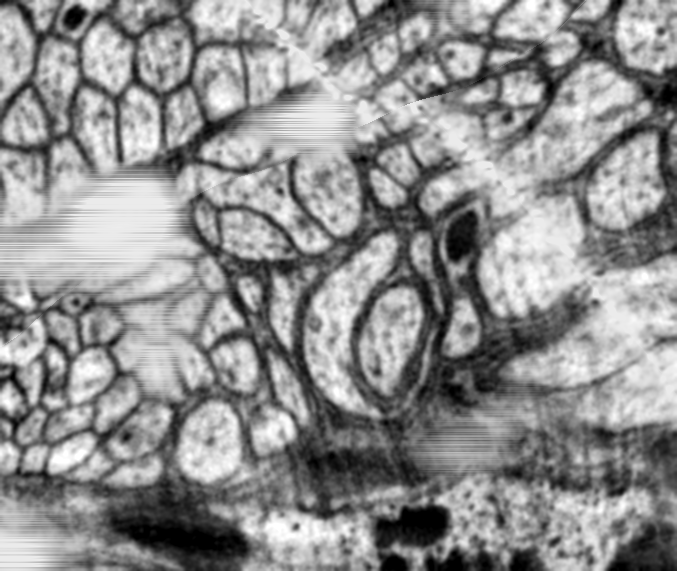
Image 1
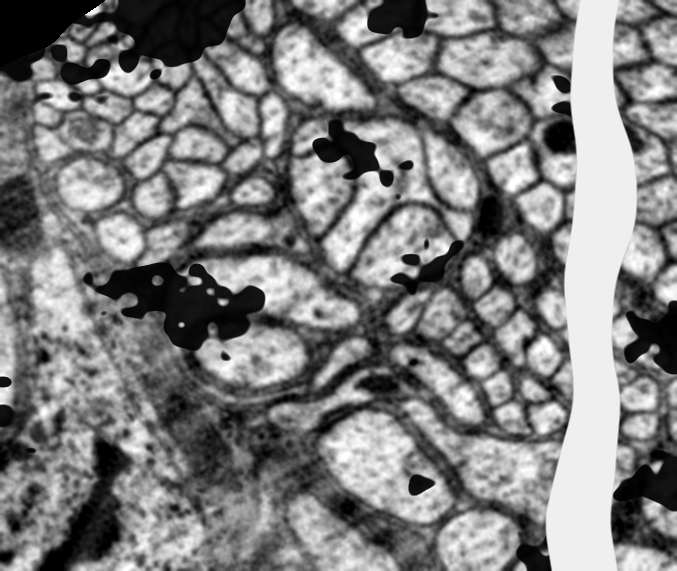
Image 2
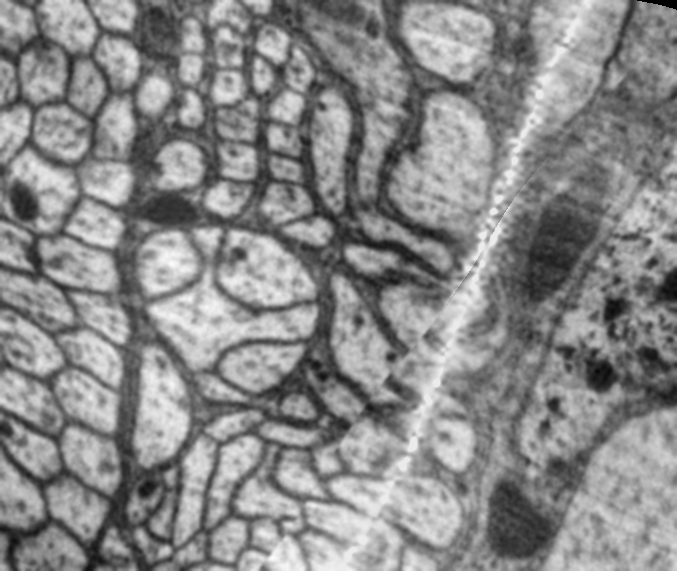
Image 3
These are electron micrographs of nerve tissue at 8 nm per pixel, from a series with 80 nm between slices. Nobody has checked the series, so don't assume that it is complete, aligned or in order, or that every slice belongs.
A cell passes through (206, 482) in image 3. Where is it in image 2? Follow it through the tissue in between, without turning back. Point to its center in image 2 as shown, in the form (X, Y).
(243, 71)

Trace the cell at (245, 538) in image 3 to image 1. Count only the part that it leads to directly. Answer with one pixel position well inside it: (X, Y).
(101, 324)

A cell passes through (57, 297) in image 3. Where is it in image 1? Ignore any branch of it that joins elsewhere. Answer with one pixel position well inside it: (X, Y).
(166, 51)

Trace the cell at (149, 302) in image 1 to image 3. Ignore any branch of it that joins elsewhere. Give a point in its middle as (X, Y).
(255, 495)

